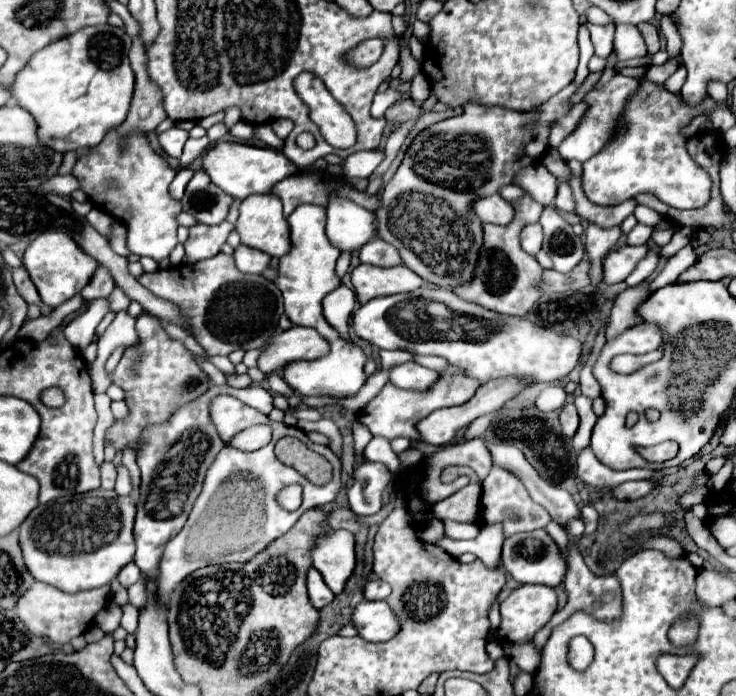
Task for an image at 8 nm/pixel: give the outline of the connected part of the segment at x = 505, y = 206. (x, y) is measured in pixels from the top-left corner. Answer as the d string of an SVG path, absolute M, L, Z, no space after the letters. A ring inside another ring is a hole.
M498 194L488 198L478 198L474 202L474 212L482 222L490 222L490 224L506 226L514 220L514 206Z

